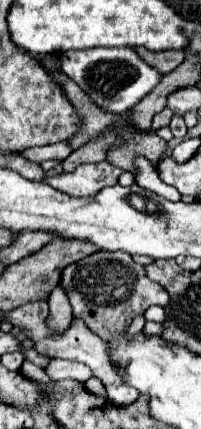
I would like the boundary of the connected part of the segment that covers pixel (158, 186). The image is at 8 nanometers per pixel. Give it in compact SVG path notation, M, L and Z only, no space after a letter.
M137 158L137 166L139 166L139 174L135 176L135 180L139 186L143 186L143 188L147 188L147 190L151 190L151 192L155 192L155 194L159 194L159 196L163 196L172 202L181 200L181 194L173 186L167 186L161 182L159 174L149 164L149 160Z

